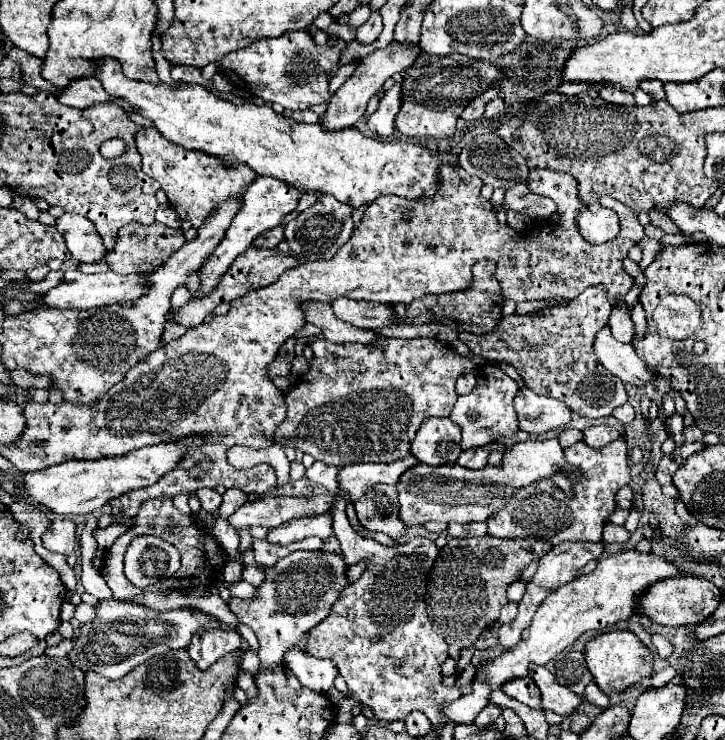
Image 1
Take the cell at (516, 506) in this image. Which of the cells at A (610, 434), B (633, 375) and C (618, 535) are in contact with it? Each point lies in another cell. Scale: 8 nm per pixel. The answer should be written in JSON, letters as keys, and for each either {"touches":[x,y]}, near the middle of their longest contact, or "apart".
{"A":{"touches":[600,447]},"B":"apart","C":{"touches":[602,530]}}

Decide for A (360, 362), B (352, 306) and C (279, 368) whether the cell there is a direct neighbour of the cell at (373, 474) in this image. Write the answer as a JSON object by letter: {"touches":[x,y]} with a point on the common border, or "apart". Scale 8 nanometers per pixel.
{"A":{"touches":[374,462]},"B":"apart","C":"apart"}

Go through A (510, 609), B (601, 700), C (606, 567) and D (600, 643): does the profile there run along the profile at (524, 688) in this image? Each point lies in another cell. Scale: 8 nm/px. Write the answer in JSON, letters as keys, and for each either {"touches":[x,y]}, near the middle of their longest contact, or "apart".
{"A":"apart","B":"apart","C":{"touches":[514,679]},"D":"apart"}

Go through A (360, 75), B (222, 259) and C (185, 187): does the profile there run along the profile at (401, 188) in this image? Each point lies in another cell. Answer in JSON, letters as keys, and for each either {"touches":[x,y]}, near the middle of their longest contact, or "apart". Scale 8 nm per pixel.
{"A":{"touches":[334,130]},"B":{"touches":[282,181]},"C":{"touches":[204,152]}}

